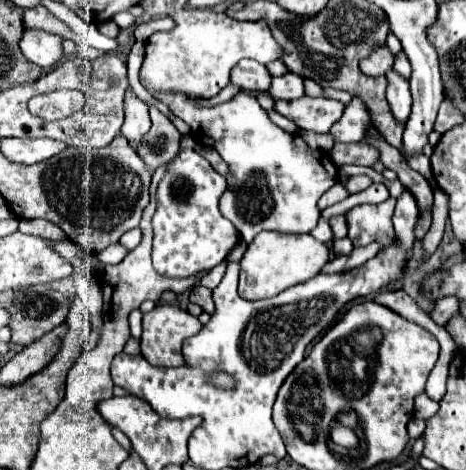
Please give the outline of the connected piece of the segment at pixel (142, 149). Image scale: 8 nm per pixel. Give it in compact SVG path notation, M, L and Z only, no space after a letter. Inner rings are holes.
M151 105L149 113L151 113L153 125L149 133L145 133L145 137L137 145L133 145L133 149L147 163L147 167L155 171L157 167L169 163L179 153L181 133L173 127L173 123L157 107Z

